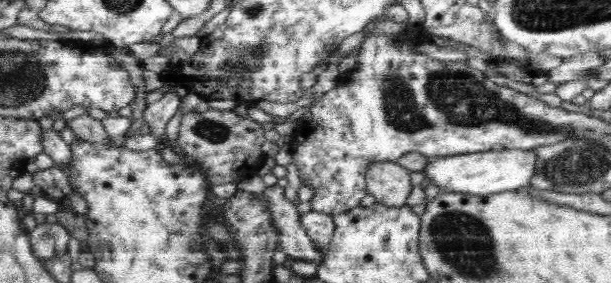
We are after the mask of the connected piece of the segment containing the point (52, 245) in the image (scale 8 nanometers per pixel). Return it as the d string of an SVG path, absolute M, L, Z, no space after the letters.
M58 221L56 223L44 222L28 231L31 234L31 243L34 252L45 259L66 254L68 251L71 232Z

